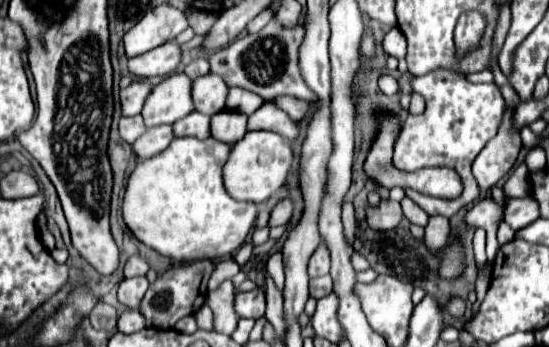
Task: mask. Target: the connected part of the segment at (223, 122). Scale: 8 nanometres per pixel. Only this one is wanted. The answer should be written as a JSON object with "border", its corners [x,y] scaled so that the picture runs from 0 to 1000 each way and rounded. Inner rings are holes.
{"border":[[[404,320],[383,343],[383,389],[393,406],[404,406],[412,418],[426,418],[430,406],[437,406],[448,389],[448,378],[452,378],[448,354],[452,354],[448,331]]]}

